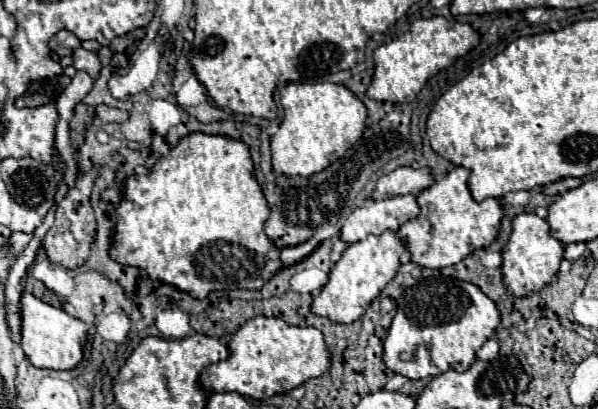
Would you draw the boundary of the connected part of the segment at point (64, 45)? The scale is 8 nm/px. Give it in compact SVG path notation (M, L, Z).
M59 31L59 33L55 33L53 37L51 37L51 41L49 41L49 47L51 47L51 51L55 53L55 55L59 55L59 57L65 57L65 55L73 55L73 51L77 49L77 47L81 47L81 41L71 33L71 31Z

